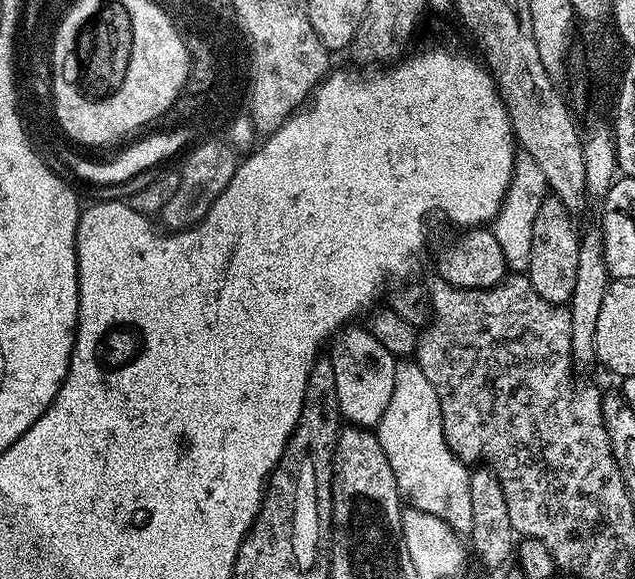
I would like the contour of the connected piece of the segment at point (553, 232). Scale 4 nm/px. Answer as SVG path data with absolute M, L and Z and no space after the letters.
M546 195L539 203L539 212L535 214L535 223L531 223L531 255L527 276L531 287L547 299L547 303L565 305L575 291L575 270L579 267L579 228L574 214L558 197Z

